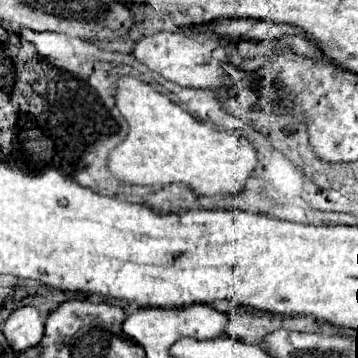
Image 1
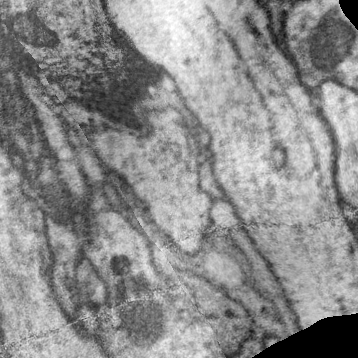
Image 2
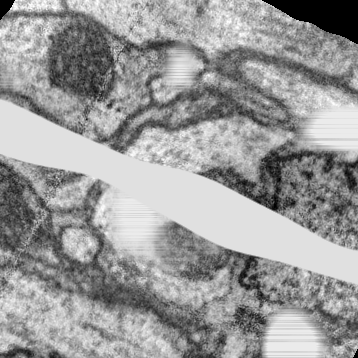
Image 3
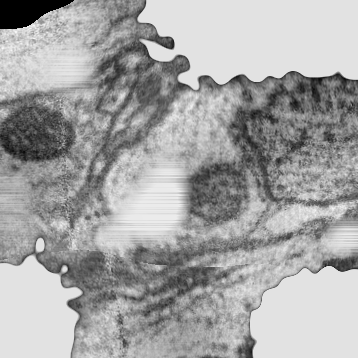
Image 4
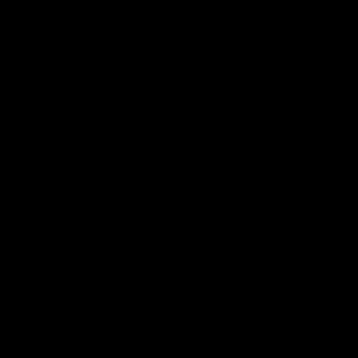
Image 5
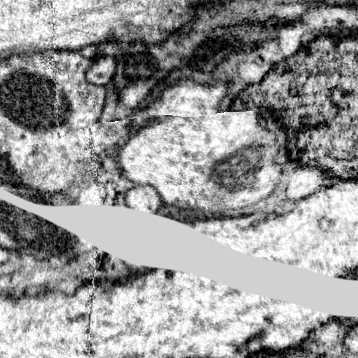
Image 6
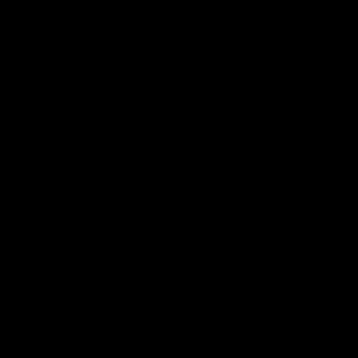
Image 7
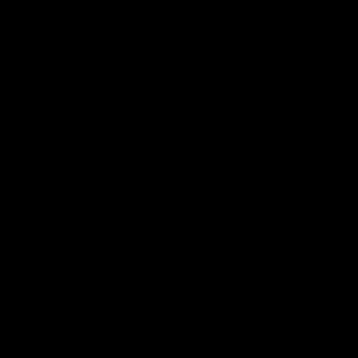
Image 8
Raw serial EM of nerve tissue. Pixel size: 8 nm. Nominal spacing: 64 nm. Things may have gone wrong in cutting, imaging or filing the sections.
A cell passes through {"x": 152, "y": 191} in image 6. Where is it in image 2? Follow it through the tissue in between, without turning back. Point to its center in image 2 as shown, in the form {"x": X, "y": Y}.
{"x": 207, "y": 182}

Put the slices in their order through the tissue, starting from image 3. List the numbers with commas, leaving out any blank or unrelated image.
3, 4, 6, 2, 1

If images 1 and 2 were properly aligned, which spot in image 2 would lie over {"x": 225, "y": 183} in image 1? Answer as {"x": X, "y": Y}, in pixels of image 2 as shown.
{"x": 209, "y": 219}

